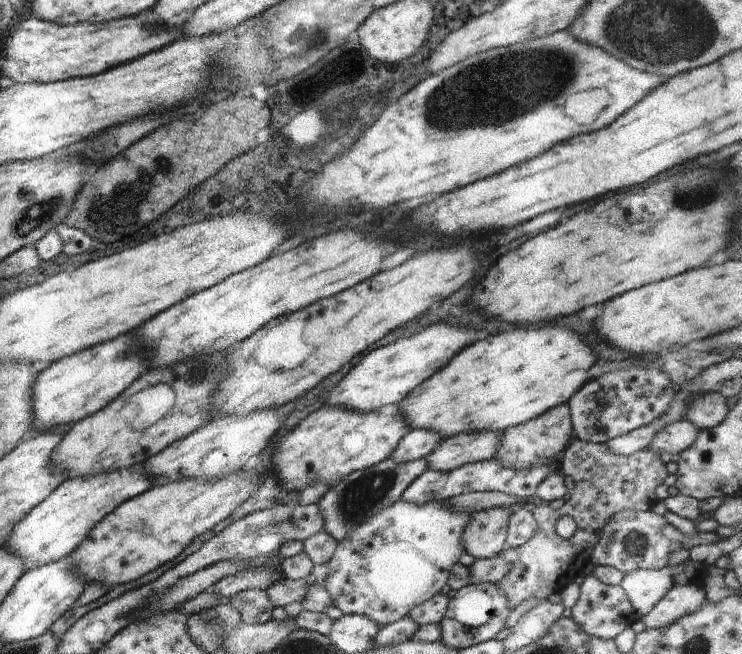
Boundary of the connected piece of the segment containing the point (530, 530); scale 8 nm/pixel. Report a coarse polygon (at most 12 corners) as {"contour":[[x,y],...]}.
{"contour":[[529,506],[513,508],[504,550],[522,546],[534,536],[537,520]]}

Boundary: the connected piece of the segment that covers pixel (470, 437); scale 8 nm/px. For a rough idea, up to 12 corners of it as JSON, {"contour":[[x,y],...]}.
{"contour":[[501,432],[442,438],[424,458],[427,469],[450,472],[494,459]]}

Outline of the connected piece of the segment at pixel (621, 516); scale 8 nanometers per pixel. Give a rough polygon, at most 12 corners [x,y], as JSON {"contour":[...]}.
{"contour":[[623,510],[590,561],[623,574],[671,565],[713,532],[684,534],[654,511]]}

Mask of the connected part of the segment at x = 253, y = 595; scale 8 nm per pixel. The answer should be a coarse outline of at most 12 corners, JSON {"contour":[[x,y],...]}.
{"contour":[[267,589],[243,590],[231,598],[241,622],[272,619],[275,604]]}

